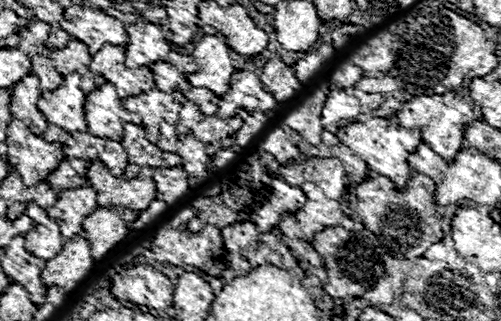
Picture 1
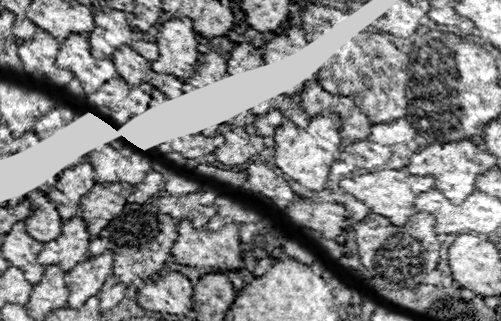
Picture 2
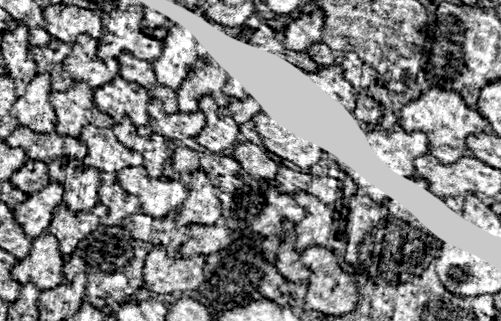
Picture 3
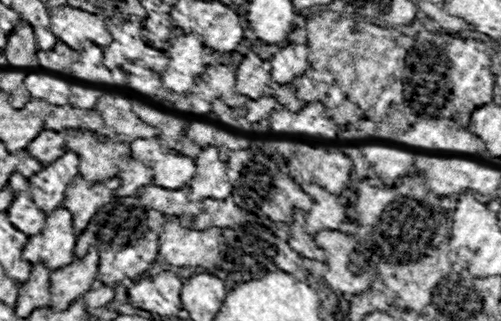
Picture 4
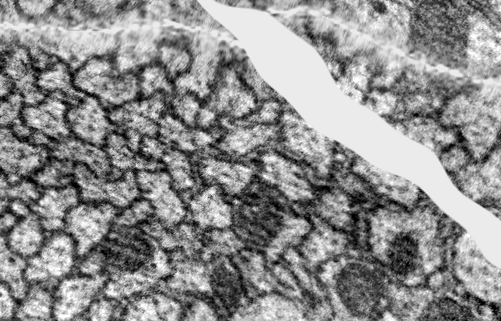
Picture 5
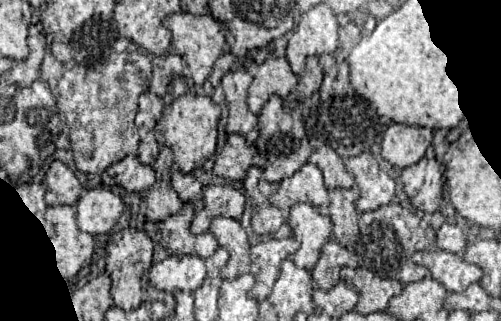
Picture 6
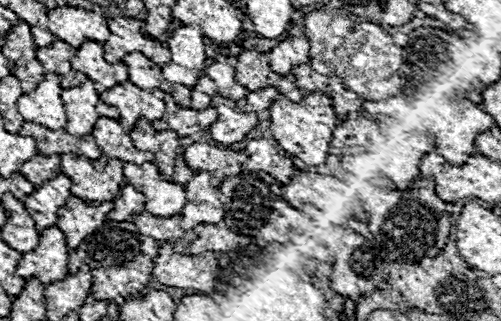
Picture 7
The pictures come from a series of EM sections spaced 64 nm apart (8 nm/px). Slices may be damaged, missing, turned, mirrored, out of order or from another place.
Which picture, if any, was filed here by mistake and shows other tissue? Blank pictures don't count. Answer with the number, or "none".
none

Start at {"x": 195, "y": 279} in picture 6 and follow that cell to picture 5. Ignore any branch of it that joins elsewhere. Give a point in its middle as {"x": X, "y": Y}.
{"x": 206, "y": 63}

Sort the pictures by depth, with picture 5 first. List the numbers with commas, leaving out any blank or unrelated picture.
5, 1, 2, 7, 4, 3, 6

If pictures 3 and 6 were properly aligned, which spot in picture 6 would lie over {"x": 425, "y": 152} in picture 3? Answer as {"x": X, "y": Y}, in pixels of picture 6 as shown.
{"x": 179, "y": 9}

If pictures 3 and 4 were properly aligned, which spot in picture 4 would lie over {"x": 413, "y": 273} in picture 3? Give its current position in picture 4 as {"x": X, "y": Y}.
{"x": 423, "y": 254}

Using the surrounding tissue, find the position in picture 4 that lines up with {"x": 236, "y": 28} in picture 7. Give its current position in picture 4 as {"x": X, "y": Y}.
{"x": 239, "y": 36}

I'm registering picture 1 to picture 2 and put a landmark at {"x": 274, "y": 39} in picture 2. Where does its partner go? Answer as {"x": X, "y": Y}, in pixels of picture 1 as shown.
{"x": 304, "y": 58}

